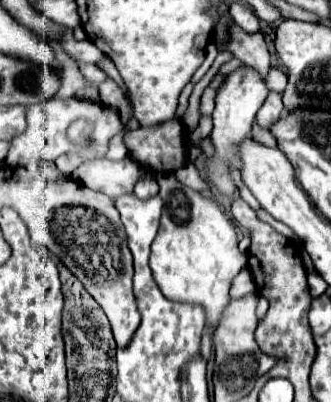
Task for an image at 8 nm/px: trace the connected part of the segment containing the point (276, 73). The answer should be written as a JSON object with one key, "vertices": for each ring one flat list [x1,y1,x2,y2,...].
{"vertices":[[271,67,271,71,269,71,269,89,273,89,273,91,277,91,279,95,283,95,285,93,285,85,287,85,287,77,285,77,285,73,281,71,281,69,275,69,275,67]]}

